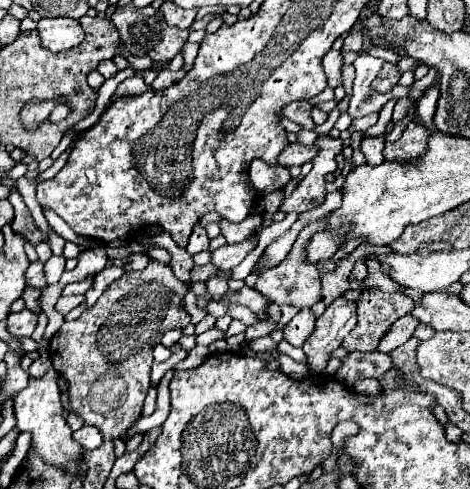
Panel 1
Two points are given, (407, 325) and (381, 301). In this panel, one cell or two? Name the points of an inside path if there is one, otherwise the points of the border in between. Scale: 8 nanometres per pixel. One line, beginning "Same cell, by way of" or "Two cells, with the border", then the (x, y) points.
Two cells, with the border (376, 351), (377, 346), (381, 341), (381, 338), (385, 336), (387, 330), (391, 328), (391, 326), (399, 318), (402, 318), (407, 314), (411, 314)

